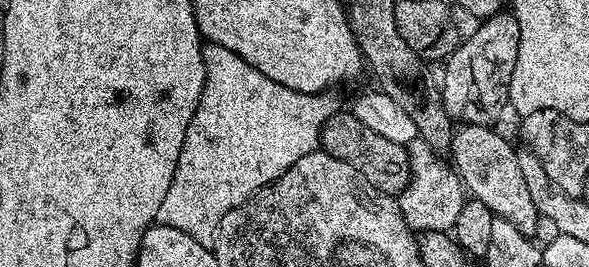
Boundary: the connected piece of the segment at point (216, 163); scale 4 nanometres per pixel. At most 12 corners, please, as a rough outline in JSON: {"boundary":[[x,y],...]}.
{"boundary":[[206,43],[204,91],[156,221],[220,219],[339,112]]}

